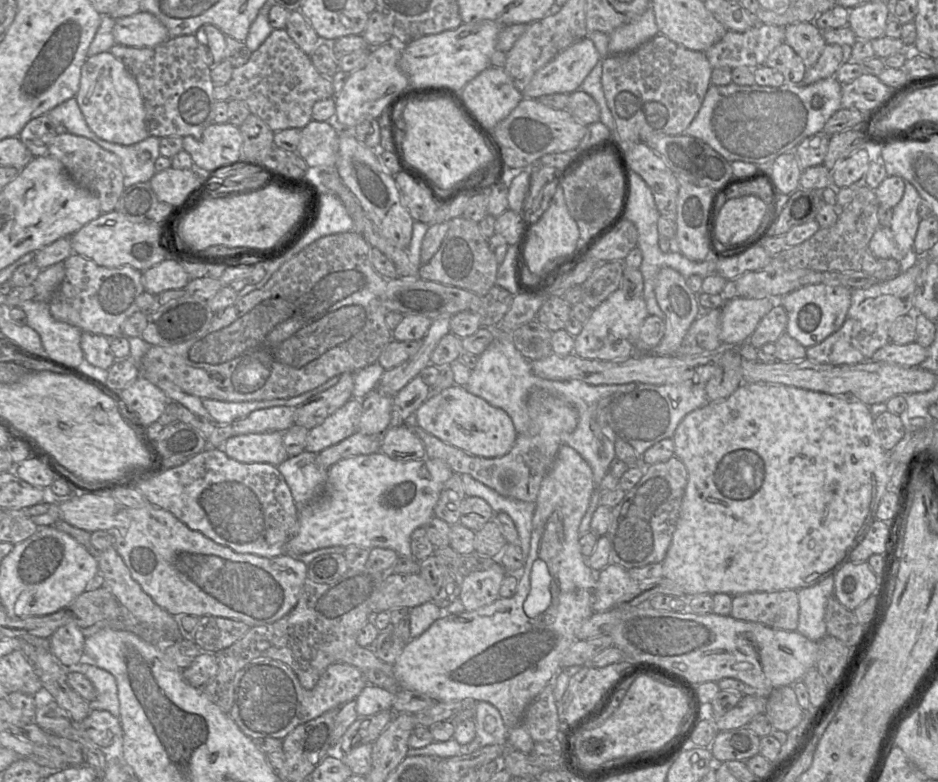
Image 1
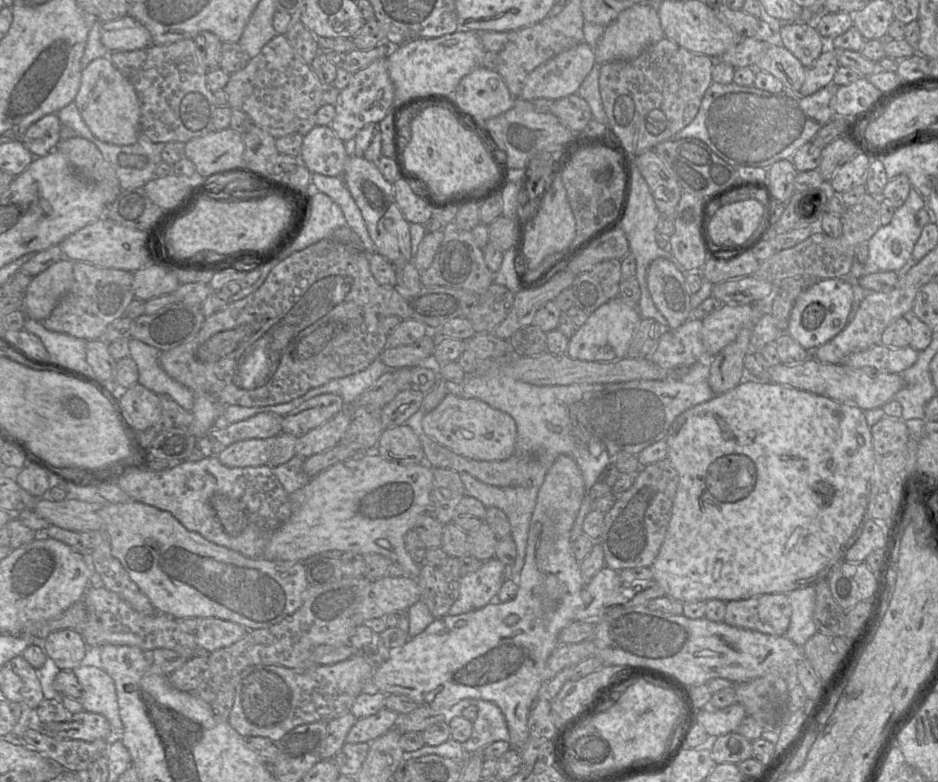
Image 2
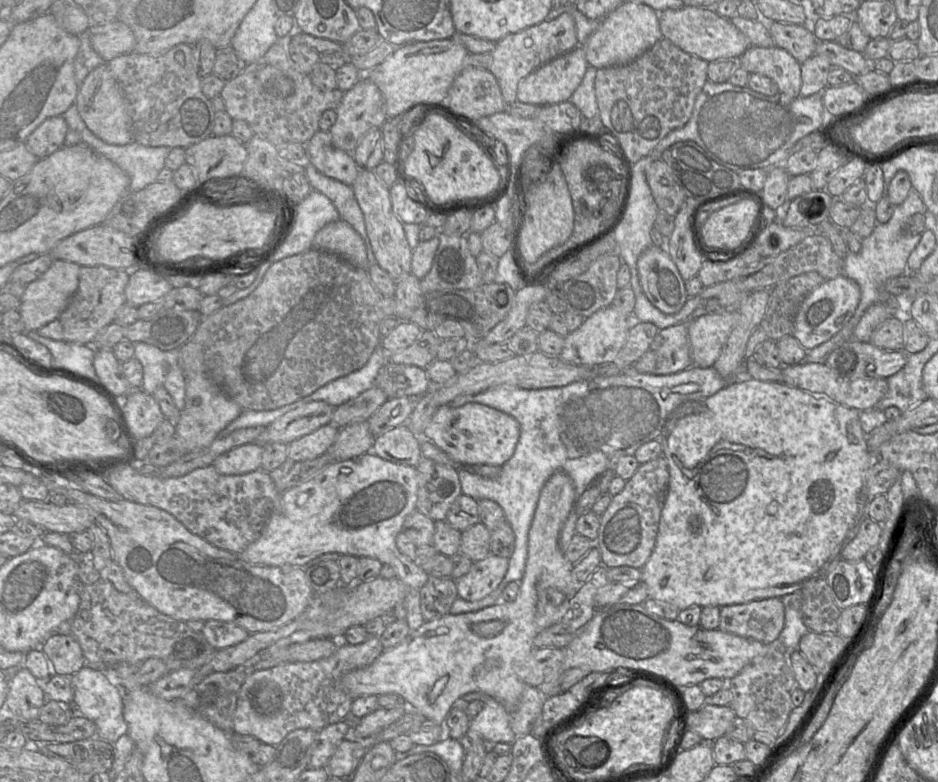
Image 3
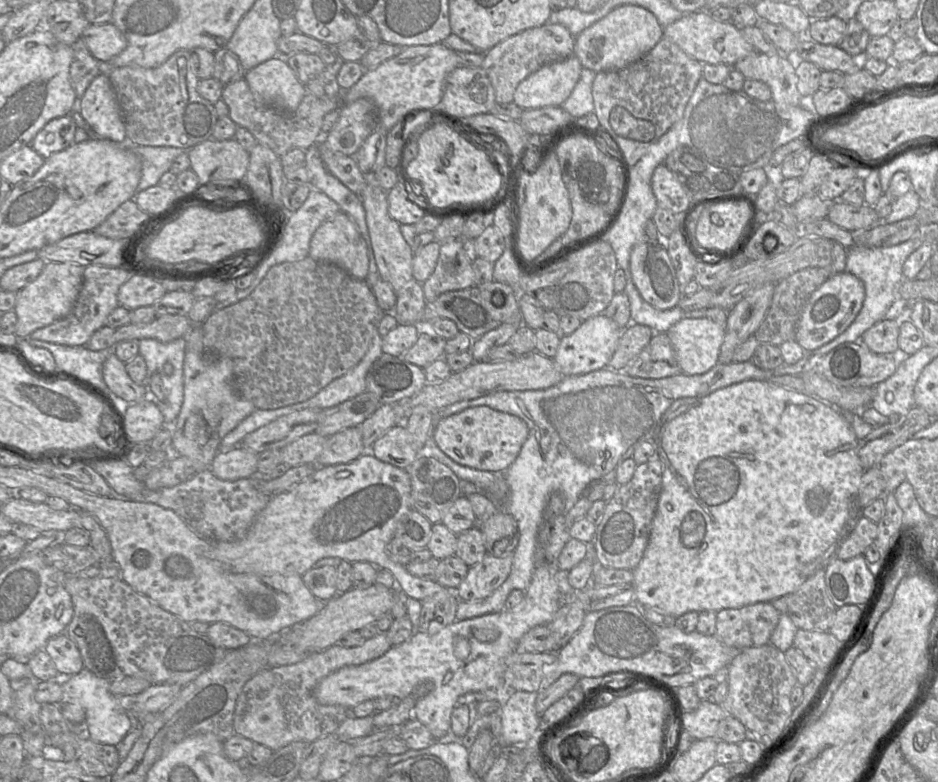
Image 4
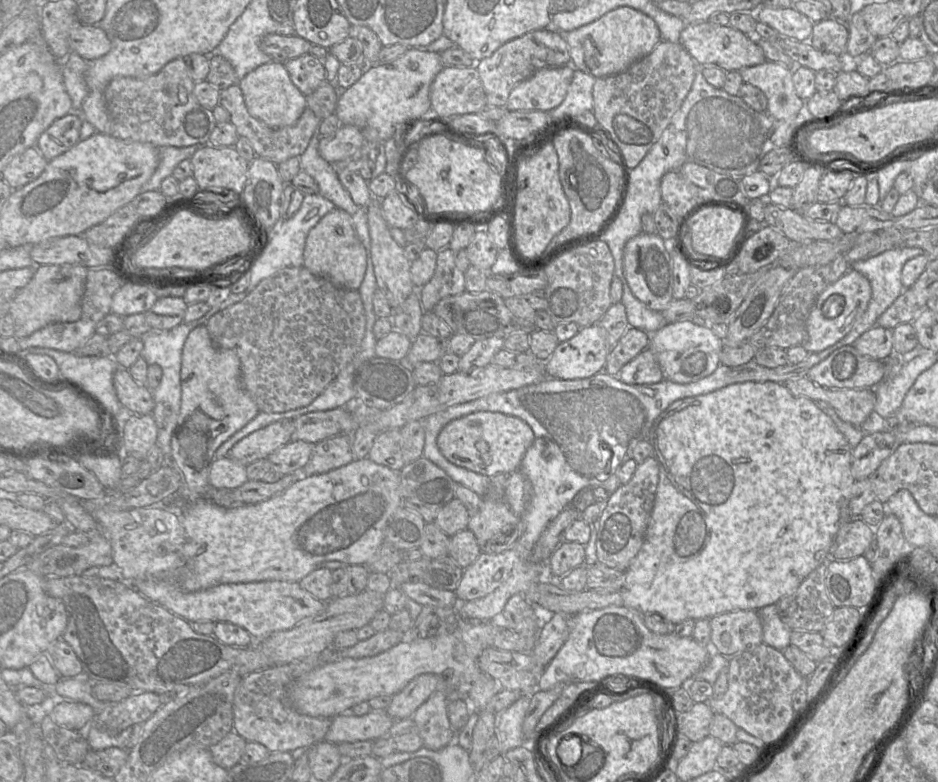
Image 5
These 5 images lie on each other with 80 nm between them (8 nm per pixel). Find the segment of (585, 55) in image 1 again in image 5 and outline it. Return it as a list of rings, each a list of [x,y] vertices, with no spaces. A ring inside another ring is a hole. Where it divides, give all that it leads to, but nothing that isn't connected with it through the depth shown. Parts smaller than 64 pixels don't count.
[[[571,65],[546,67],[536,71],[527,79],[518,83],[511,91],[506,109],[508,111],[544,111],[557,108],[565,99],[572,82],[575,68]]]

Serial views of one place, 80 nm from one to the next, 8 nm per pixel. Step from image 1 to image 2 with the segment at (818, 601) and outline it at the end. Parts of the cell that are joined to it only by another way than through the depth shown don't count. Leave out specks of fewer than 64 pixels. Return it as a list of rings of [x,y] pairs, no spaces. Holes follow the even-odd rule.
[[[815,586],[798,588],[785,594],[788,595],[791,605],[791,619],[785,636],[797,646],[803,647],[817,632],[813,620],[816,600]]]

